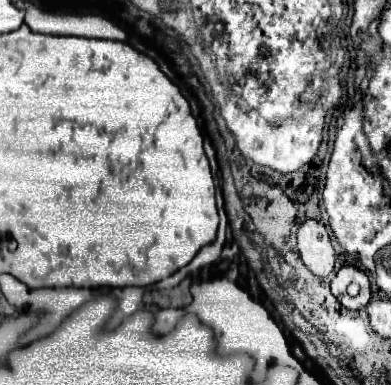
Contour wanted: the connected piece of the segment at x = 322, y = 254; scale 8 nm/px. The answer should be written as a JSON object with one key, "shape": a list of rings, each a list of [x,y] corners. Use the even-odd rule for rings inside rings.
{"shape":[[[320,220],[302,222],[302,226],[298,228],[298,252],[302,262],[312,274],[328,276],[334,270],[336,252],[330,244],[328,230]],[[308,234],[310,234],[310,240],[308,240]]]}

